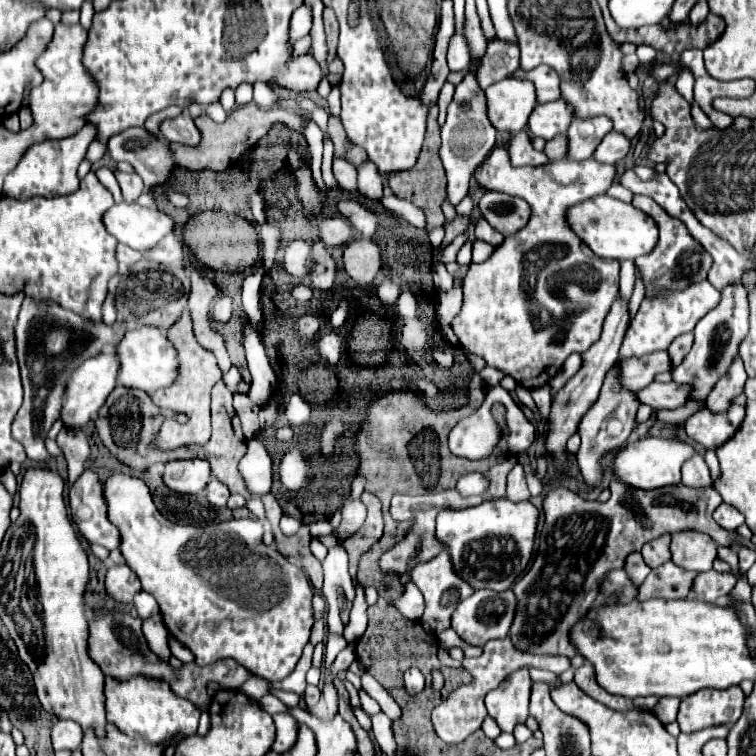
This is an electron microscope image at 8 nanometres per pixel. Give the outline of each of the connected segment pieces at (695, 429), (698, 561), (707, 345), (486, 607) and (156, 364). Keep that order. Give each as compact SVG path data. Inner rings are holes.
M703 408L685 420L685 432L697 444L711 448L711 446L723 446L727 440L731 440L735 428L727 420L727 416L717 416Z
M681 530L671 534L671 560L695 572L707 572L717 556L717 544L711 536L695 530Z
M731 284L731 286L724 288L721 292L719 308L711 310L711 314L701 318L699 324L695 326L693 334L695 334L695 342L693 342L691 352L671 372L671 376L673 376L673 382L689 384L693 388L687 400L705 402L705 398L713 390L715 382L719 382L719 378L723 378L723 374L727 374L729 366L735 362L741 342L749 334L749 310L747 310L745 288L741 284Z
M479 590L457 606L455 614L451 616L451 628L457 632L457 636L465 644L483 646L489 640L507 636L513 614L515 614L515 594L511 590L507 590L503 594L495 594L493 590Z
M139 326L139 328L127 330L121 342L115 344L115 354L119 358L119 376L117 376L119 386L139 388L151 394L157 388L169 386L175 380L175 374L177 374L175 350L171 350L171 344L167 342L165 334L159 328Z

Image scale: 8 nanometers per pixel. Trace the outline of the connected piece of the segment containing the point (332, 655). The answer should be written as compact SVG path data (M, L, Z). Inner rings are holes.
M329 633L325 648L325 664L327 668L332 665L339 652L345 649L348 645L349 643L345 640L343 635Z

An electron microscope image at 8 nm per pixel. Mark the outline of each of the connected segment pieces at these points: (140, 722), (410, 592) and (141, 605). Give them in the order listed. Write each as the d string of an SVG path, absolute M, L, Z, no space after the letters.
M107 676L105 678L105 708L107 708L107 722L117 726L127 736L133 736L137 740L159 744L163 740L173 738L177 732L183 736L191 736L197 732L201 708L197 708L193 702L177 696L171 686L165 680L159 678L129 678L129 680L117 680Z
M411 581L405 583L405 590L402 596L390 603L410 620L419 620L425 608L421 592Z
M147 592L135 594L133 604L135 604L135 608L137 608L137 614L139 614L143 620L147 620L147 618L151 618L151 616L155 616L155 614L161 612L161 610L159 610L159 604L155 602L155 598L151 598L151 594L147 594Z

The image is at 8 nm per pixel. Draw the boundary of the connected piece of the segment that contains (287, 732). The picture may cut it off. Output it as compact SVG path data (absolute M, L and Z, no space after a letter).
M281 712L281 714L273 714L273 722L277 728L277 738L271 746L271 750L275 752L285 752L295 744L295 730L297 730L297 722L291 714Z

